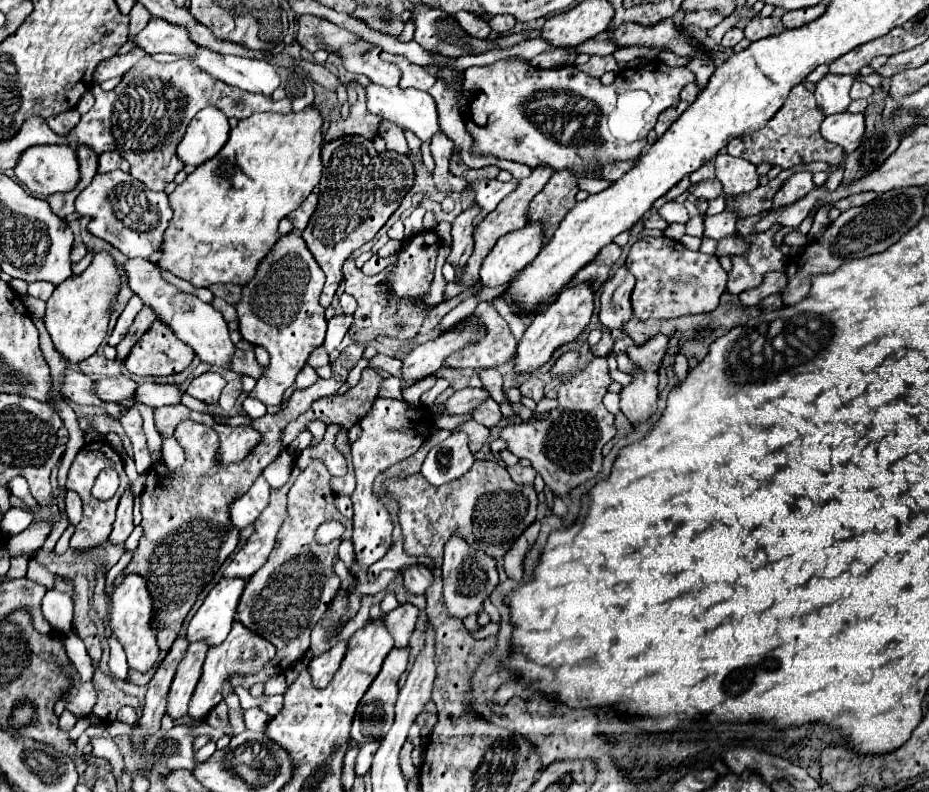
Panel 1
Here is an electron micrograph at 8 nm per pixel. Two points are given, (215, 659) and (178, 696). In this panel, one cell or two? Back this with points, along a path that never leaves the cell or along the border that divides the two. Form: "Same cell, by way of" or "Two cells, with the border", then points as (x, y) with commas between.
Two cells, with the border (187, 714), (188, 704), (190, 698), (192, 697), (192, 694), (194, 693), (195, 685), (198, 685), (199, 677), (202, 675), (202, 668), (209, 647)

